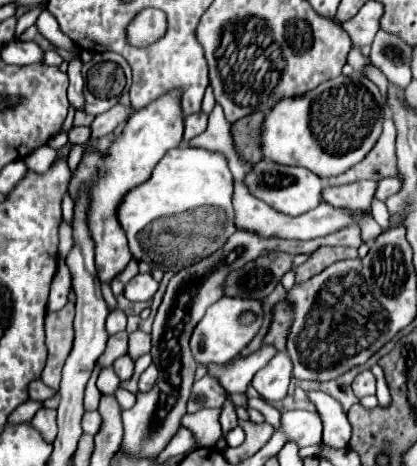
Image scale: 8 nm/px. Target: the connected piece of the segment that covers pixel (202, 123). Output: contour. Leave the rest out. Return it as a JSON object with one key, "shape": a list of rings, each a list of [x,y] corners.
{"shape":[[[196,112],[196,114],[188,116],[184,120],[184,140],[190,142],[194,136],[202,134],[206,130],[206,122],[208,122],[208,114],[204,114],[204,112]]]}

